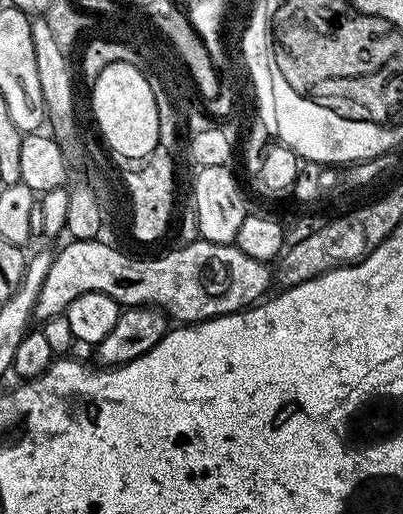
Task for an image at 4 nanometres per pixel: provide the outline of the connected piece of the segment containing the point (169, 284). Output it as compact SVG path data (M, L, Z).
M71 240L66 243L68 246L54 251L49 273L45 276L45 284L41 284L41 296L37 296L35 305L35 318L40 323L66 315L69 304L77 300L77 296L101 292L119 303L120 307L158 307L168 319L176 318L176 323L194 324L204 322L206 318L238 314L239 311L256 305L266 295L263 293L273 286L272 267L268 263L253 260L253 256L245 256L245 252L241 252L234 244L196 240L188 246L179 246L160 258L130 258L125 251L103 241Z

